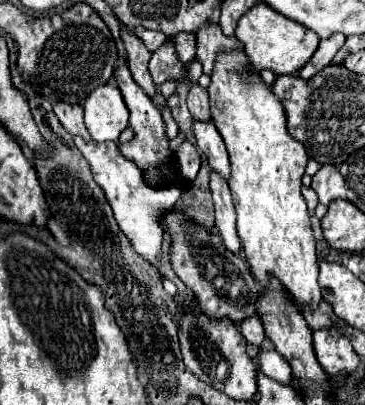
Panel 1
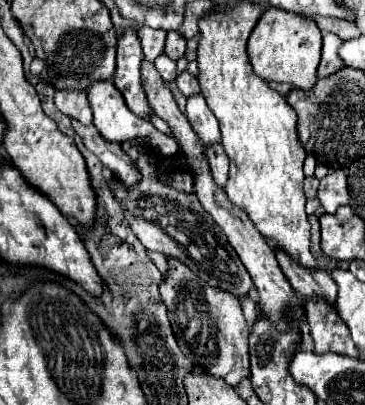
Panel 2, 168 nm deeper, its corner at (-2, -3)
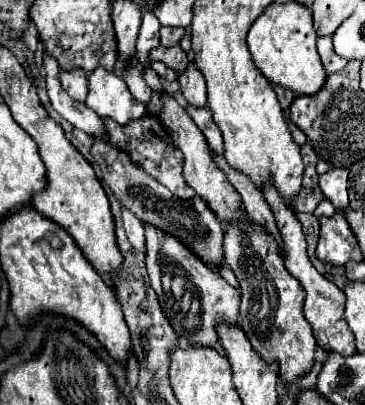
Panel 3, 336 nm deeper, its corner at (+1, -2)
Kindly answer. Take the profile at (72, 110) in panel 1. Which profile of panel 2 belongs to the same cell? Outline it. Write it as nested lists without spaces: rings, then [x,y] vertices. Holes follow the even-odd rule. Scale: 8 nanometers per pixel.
[[[57,91],[55,93],[55,107],[63,115],[77,119],[83,125],[93,123],[93,115],[91,115],[85,91]]]

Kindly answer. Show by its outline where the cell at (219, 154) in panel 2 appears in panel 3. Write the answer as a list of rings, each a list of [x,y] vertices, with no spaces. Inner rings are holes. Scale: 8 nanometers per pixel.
[[[188,104],[186,106],[186,112],[196,122],[196,126],[202,130],[202,134],[206,136],[210,150],[214,150],[216,154],[222,154],[224,152],[222,150],[222,134],[220,134],[220,130],[218,130],[218,126],[216,126],[216,122],[212,118],[212,110],[208,106],[196,108],[196,106],[190,106]]]

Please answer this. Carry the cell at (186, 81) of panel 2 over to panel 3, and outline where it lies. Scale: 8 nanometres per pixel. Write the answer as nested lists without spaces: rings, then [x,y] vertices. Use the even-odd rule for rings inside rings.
[[[174,44],[174,46],[168,46],[168,48],[166,48],[166,46],[152,48],[152,50],[150,50],[150,58],[164,62],[166,66],[174,68],[176,72],[182,72],[182,70],[188,66],[188,56],[186,56],[186,52],[180,48],[180,44]]]

